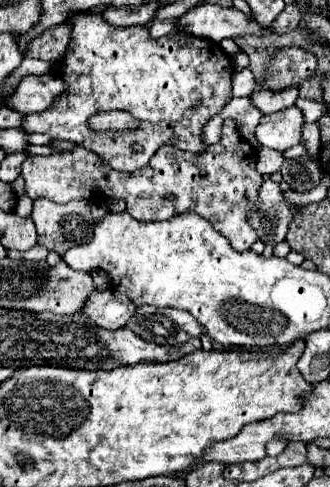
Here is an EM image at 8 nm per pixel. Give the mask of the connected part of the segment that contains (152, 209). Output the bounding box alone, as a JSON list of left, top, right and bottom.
[22,120,262,252]

